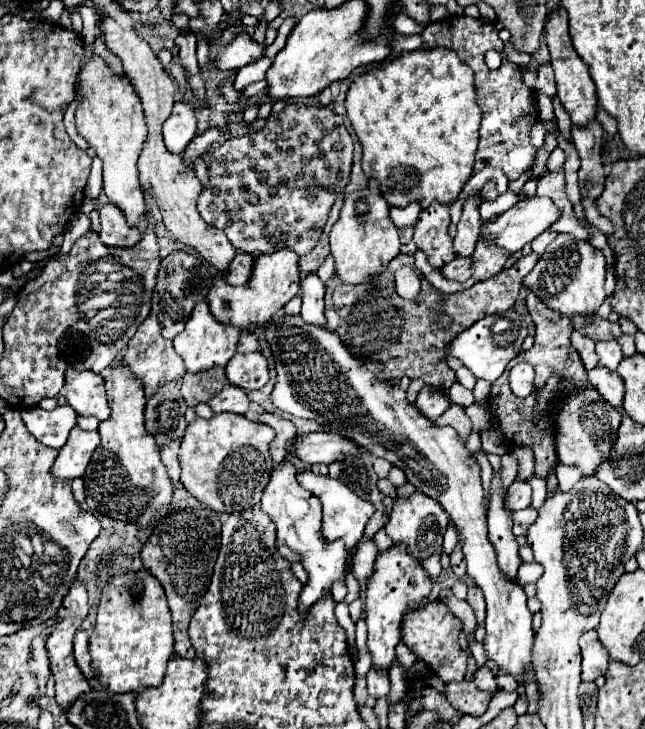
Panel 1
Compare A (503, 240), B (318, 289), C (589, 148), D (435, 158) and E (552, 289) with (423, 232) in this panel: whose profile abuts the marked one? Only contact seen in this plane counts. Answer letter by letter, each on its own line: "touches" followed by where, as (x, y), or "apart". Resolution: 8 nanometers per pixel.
A: apart
B: apart
C: apart
D: touches (436, 201)
E: apart

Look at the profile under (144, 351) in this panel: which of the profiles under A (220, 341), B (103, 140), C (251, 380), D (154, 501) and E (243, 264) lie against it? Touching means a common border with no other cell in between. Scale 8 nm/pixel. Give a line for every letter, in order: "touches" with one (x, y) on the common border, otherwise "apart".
A: touches (179, 356)
B: apart
C: apart
D: touches (136, 376)
E: apart

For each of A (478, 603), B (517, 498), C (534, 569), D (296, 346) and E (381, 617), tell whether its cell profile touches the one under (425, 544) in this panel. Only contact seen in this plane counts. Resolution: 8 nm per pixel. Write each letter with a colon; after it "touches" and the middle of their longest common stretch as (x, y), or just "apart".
A: apart
B: apart
C: apart
D: touches (438, 502)
E: touches (408, 551)

